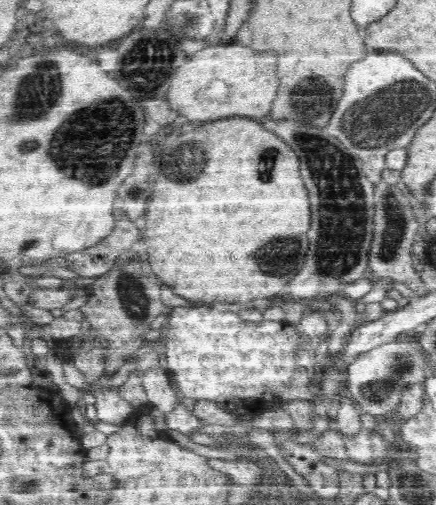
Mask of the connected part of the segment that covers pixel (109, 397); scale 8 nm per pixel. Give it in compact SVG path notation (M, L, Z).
M102 387L93 395L96 395L93 407L100 421L122 426L136 411L126 399L122 398L118 388Z

